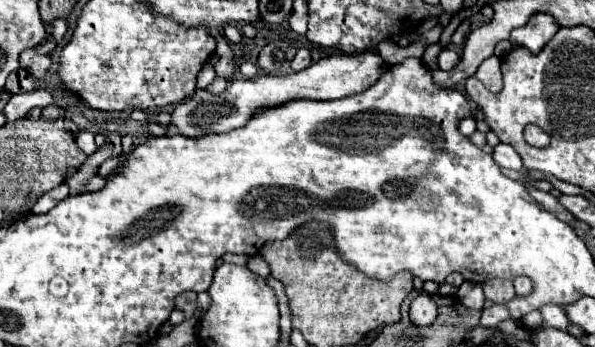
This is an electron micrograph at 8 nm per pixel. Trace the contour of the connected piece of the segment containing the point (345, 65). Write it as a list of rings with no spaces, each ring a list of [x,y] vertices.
[[[366,51],[360,55],[330,55],[320,59],[318,63],[312,63],[300,73],[262,75],[260,79],[236,79],[220,95],[212,95],[206,89],[196,89],[192,97],[176,105],[172,113],[172,125],[176,125],[178,131],[186,137],[200,137],[204,133],[226,133],[246,125],[256,111],[264,107],[276,107],[278,103],[286,103],[290,99],[326,101],[362,93],[380,79],[386,67],[388,65],[384,63],[384,59],[374,51]]]

